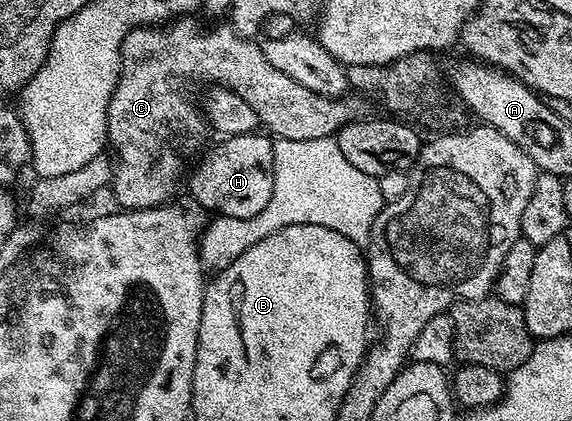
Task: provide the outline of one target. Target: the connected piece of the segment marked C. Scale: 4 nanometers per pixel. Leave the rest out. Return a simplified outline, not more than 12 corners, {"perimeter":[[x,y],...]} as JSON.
{"perimeter":[[231,24],[137,28],[110,96],[110,192],[165,205],[210,127],[183,74],[276,138],[333,137],[333,99]]}

